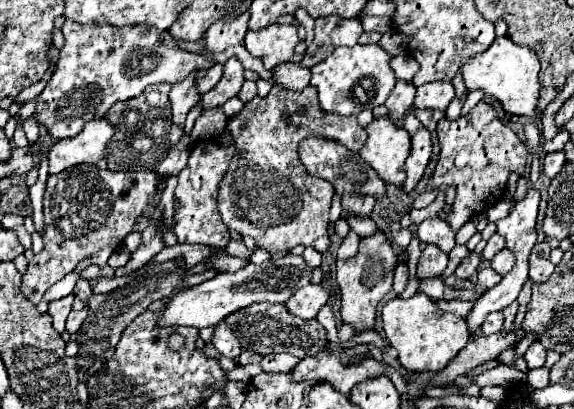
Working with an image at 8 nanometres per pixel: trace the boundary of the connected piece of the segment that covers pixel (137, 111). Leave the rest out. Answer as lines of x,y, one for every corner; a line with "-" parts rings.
170,84
148,86
144,94
126,102
116,102
106,112
104,118
114,126
112,142
108,142
104,154
110,170
154,170
154,166
166,158
170,150
168,132
172,128
168,92
170,92

